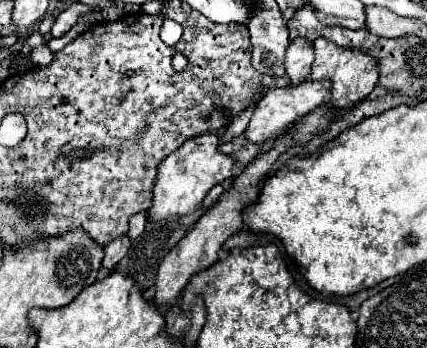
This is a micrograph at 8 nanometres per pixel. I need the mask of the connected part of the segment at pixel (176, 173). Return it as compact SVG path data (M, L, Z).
M227 125L213 133L209 131L209 133L201 133L197 137L191 137L161 163L161 169L157 173L153 207L147 211L149 221L163 221L169 217L183 217L183 215L193 213L211 187L225 183L233 177L235 159L231 155L225 155L219 151L221 135L225 131L227 131Z

